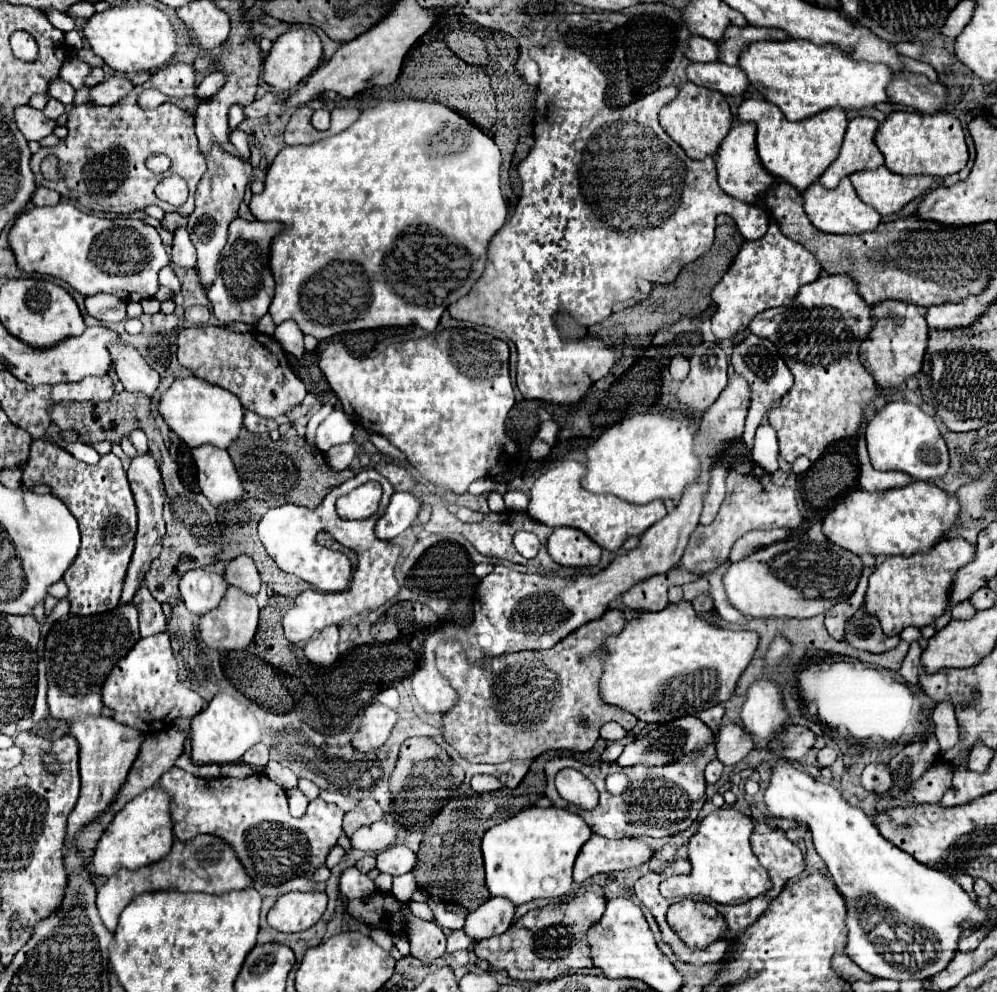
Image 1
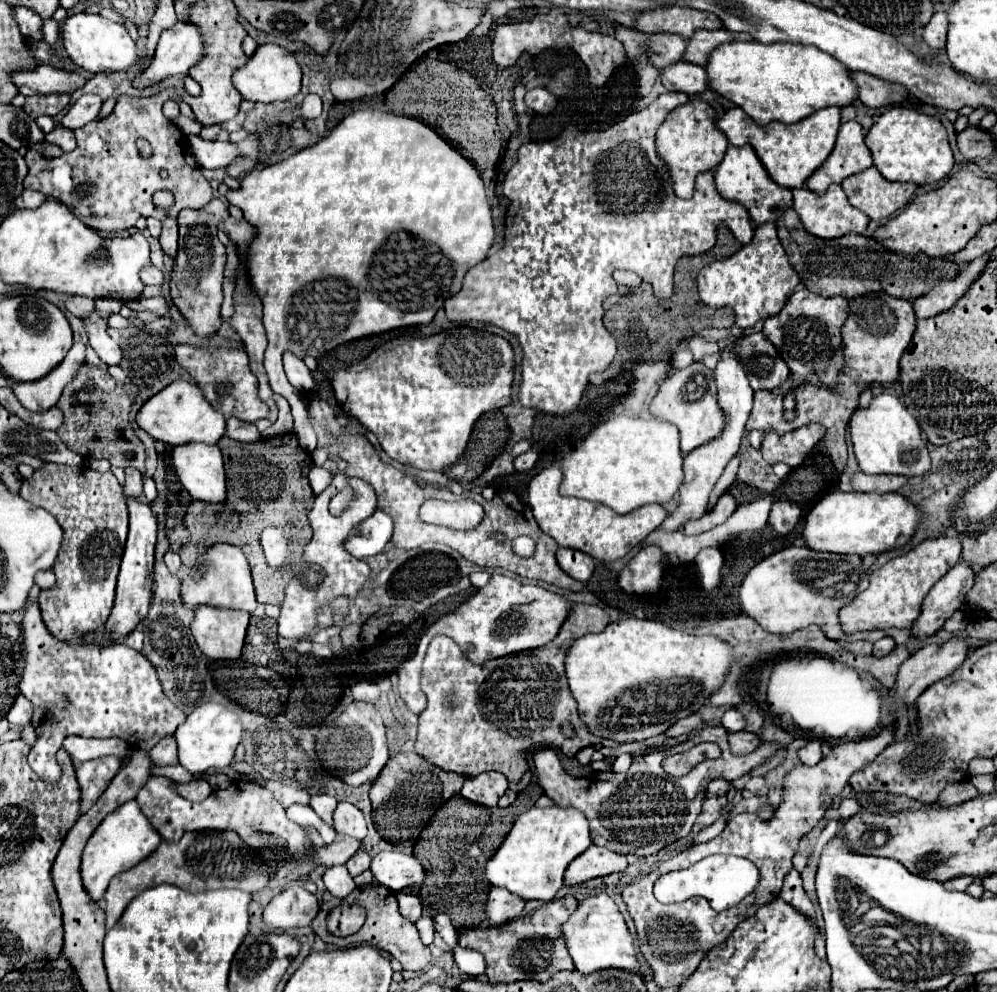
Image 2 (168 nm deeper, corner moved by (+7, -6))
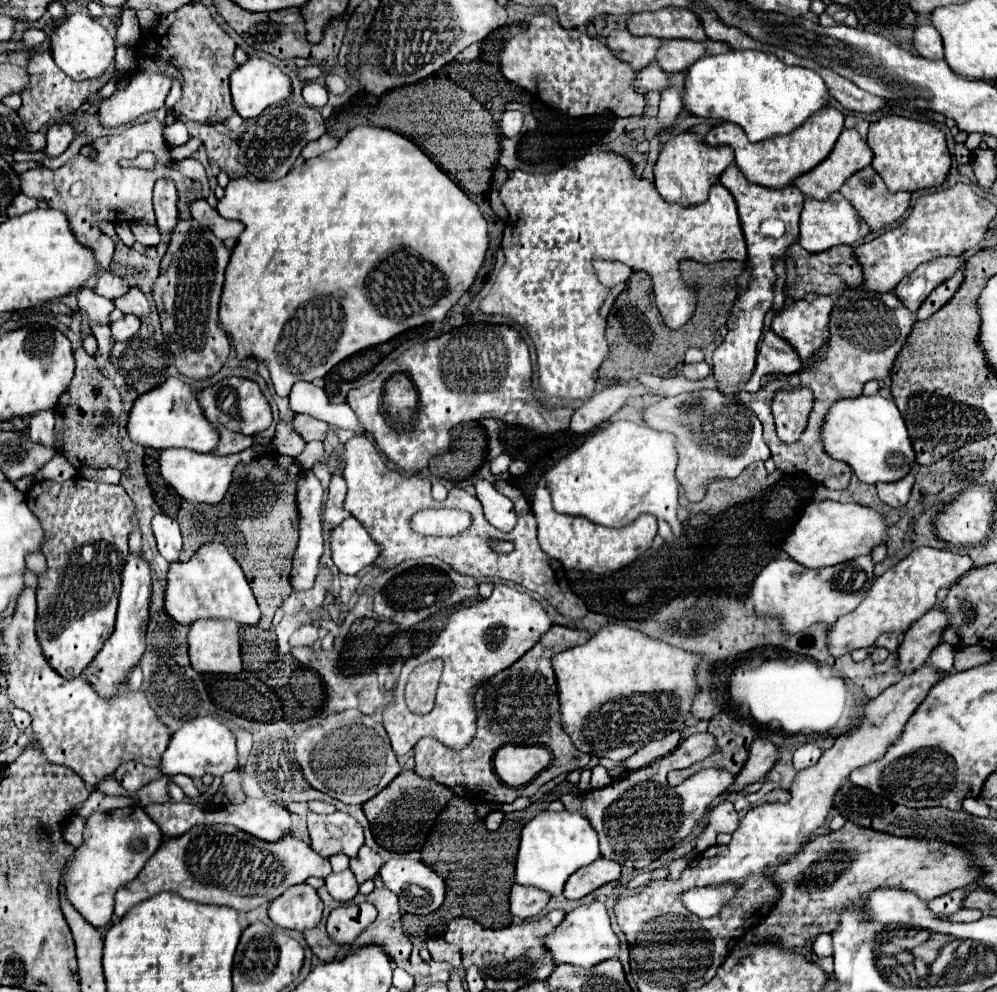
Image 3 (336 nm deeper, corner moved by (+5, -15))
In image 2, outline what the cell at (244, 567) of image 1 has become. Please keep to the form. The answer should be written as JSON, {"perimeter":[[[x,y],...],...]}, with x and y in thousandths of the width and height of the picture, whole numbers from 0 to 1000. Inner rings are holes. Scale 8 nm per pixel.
{"perimeter":[[[217,547],[201,561],[201,568],[183,584],[181,602],[185,612],[189,614],[197,614],[199,610],[211,610],[211,612],[241,614],[253,618],[259,610],[249,566],[239,551],[229,547]]]}

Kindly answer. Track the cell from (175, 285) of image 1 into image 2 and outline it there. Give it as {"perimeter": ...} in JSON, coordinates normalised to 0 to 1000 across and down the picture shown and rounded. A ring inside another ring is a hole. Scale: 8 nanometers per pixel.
{"perimeter":[[[155,268],[143,270],[140,275],[140,279],[141,279],[142,284],[145,287],[158,287],[159,288],[163,285],[163,282],[164,282],[163,276]]]}

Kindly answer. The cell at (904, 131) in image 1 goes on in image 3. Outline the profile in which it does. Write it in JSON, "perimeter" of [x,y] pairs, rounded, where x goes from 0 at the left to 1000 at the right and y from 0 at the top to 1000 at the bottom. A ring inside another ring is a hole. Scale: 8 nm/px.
{"perimeter":[[[887,117],[877,123],[871,133],[871,147],[877,153],[875,169],[885,177],[893,194],[917,194],[925,190],[943,188],[949,181],[955,163],[945,131],[937,129],[935,125],[905,117]]]}

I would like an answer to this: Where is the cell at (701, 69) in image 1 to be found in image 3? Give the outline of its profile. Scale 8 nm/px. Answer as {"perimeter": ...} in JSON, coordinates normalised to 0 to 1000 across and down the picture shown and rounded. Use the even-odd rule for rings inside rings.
{"perimeter":[[[652,65],[646,71],[640,73],[640,81],[638,81],[638,91],[642,95],[648,95],[652,91],[668,91],[672,87],[672,75],[668,75],[664,69],[660,69],[660,65]]]}

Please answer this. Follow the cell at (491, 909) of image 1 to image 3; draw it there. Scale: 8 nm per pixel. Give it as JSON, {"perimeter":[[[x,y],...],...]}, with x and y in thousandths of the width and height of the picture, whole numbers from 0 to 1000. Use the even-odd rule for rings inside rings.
{"perimeter":[[[516,893],[512,897],[512,921],[514,925],[522,925],[522,927],[536,925],[542,917],[546,917],[550,907],[552,903],[540,895]]]}

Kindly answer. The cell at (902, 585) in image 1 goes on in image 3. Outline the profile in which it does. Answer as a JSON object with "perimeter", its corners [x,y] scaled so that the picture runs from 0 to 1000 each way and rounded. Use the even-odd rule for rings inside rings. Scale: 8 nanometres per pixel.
{"perimeter":[[[931,550],[929,552],[919,552],[913,560],[909,560],[905,567],[901,567],[899,571],[895,571],[883,583],[877,585],[877,589],[873,593],[873,599],[865,605],[865,609],[857,617],[851,617],[849,621],[843,621],[839,625],[839,629],[830,635],[830,651],[832,651],[832,657],[837,661],[845,661],[845,659],[851,659],[851,657],[855,657],[859,653],[871,653],[873,649],[879,647],[879,643],[883,639],[889,639],[889,637],[907,639],[919,625],[925,623],[925,619],[929,619],[933,613],[939,611],[941,597],[943,595],[951,595],[973,573],[975,573],[975,565],[971,560],[957,558],[957,556],[951,556],[951,554],[931,552]]]}

